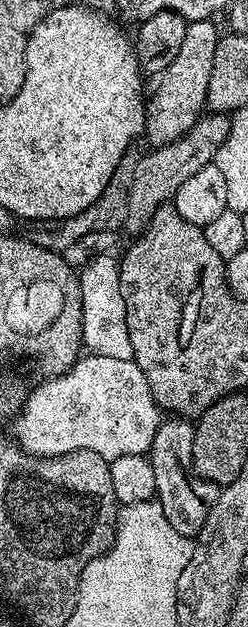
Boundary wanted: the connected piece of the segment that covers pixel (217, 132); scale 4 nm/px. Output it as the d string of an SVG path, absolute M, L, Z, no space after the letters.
M203 114L176 141L165 143L163 147L154 147L146 156L142 155L137 160L124 224L125 230L131 231L131 236L137 237L145 231L156 209L160 209L160 205L171 202L180 185L184 185L184 181L188 181L192 173L197 173L199 169L204 169L209 163L213 163L220 145L224 145L224 137L228 137L229 128L229 114Z

